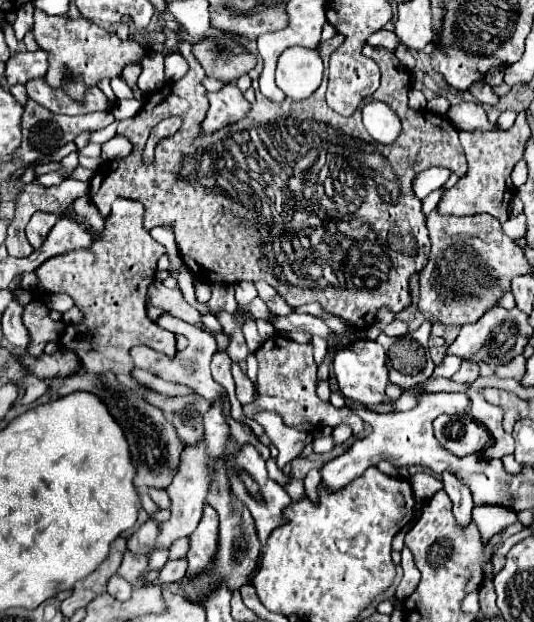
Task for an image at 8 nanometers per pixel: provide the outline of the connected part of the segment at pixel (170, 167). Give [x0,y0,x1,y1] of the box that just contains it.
[89,36,467,330]

